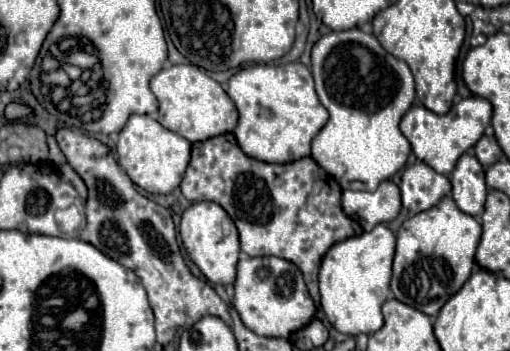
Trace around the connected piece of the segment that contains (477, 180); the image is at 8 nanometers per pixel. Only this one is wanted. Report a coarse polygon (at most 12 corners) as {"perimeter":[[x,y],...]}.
{"perimeter":[[473,153],[461,155],[449,179],[457,207],[483,213],[485,169]]}

